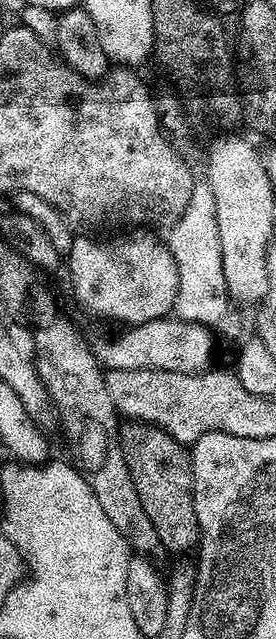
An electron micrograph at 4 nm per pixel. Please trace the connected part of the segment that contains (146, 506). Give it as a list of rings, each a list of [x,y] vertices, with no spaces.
[[[128,422],[120,430],[120,446],[134,478],[134,490],[138,490],[138,502],[142,510],[154,522],[158,538],[172,554],[188,554],[200,543],[198,514],[194,514],[192,493],[192,458],[189,449],[176,441],[169,432],[155,424]]]

